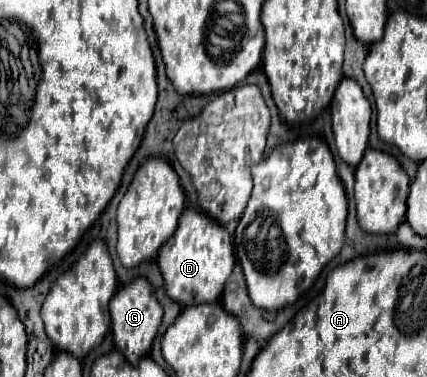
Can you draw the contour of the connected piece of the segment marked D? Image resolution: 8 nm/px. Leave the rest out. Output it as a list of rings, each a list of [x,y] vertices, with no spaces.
[[[187,208],[179,218],[179,226],[175,234],[161,246],[157,262],[165,278],[165,290],[171,300],[179,302],[181,306],[217,302],[221,298],[225,280],[233,272],[233,264],[235,264],[231,236],[227,228],[221,226],[209,214],[197,208]]]

